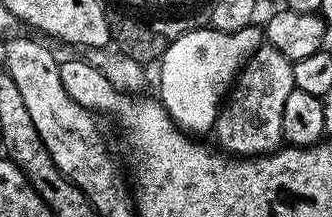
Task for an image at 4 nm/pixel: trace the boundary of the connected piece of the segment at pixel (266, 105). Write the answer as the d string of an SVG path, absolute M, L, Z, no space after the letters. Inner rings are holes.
M269 44L261 45L258 51L256 51L255 54L252 55L251 58L247 61L247 63L244 64L243 70L240 72L240 75L237 76L233 88L231 89L225 104L221 107L220 113L216 118L214 137L216 136L219 142L217 142L217 145L225 153L228 153L229 155L235 155L240 158L251 158L254 156L267 155L269 152L276 151L284 140L281 134L283 107L286 106L287 95L291 94L295 87L296 83L294 82L293 76L293 61L290 61L288 58L286 58L286 56L282 54L281 51L277 50L276 47Z

